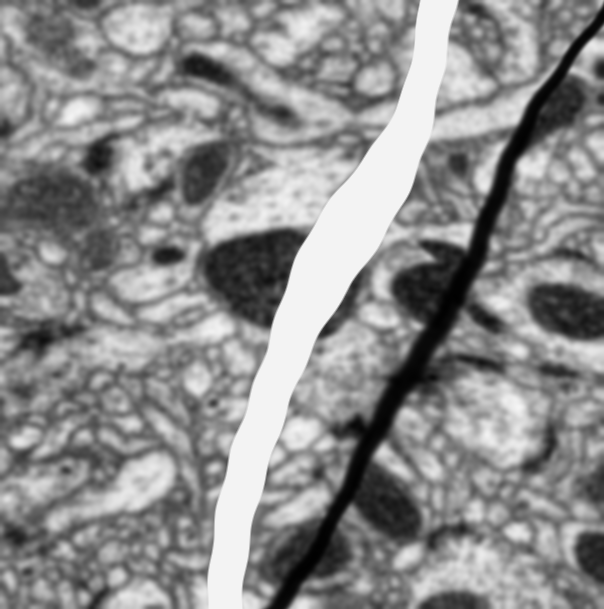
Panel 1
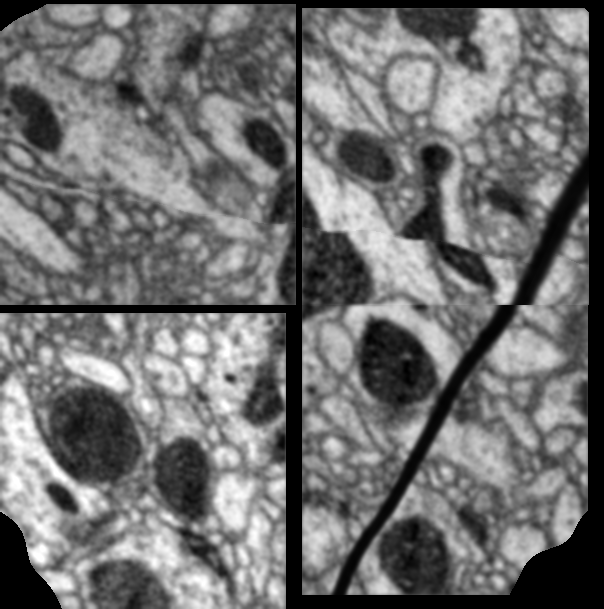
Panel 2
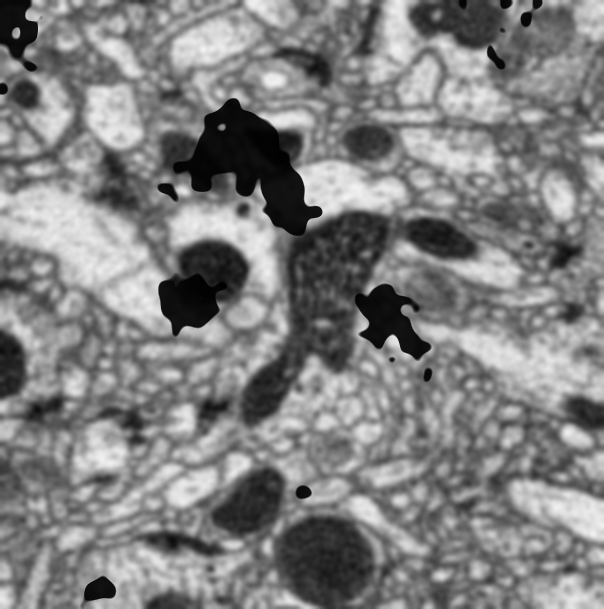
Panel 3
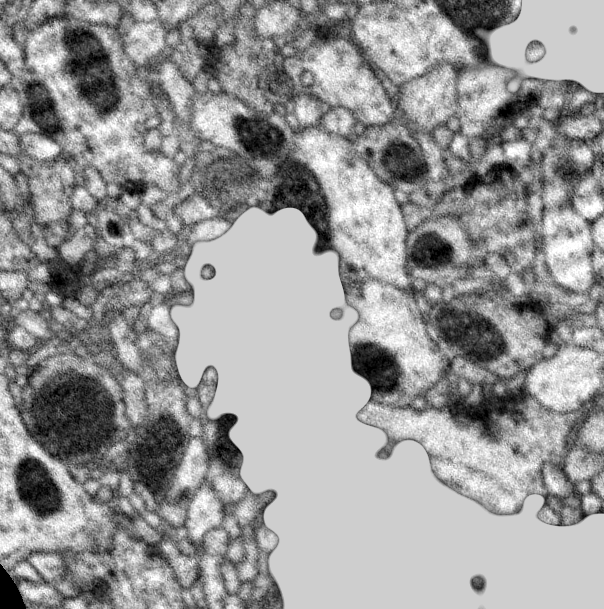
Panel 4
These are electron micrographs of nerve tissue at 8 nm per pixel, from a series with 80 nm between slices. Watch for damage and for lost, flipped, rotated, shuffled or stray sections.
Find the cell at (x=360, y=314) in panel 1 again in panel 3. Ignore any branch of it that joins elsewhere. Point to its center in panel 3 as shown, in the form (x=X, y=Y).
(x=246, y=314)

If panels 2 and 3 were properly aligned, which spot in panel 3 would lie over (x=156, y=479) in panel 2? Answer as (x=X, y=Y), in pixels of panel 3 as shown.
(x=261, y=527)

